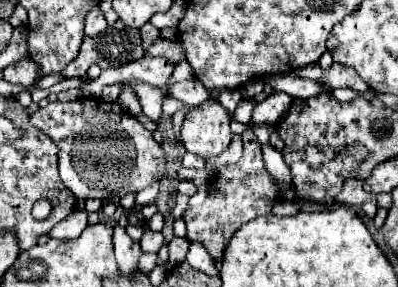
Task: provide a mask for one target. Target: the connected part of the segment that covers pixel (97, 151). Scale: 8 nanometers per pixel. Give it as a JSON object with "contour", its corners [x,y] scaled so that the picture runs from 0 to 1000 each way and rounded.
{"contour":[[[236,338],[176,359],[126,352],[75,401],[75,429],[146,505],[156,638],[196,693],[312,686],[397,638],[417,610],[407,505],[387,491],[382,463],[342,408],[307,387],[296,359],[261,359]]]}

